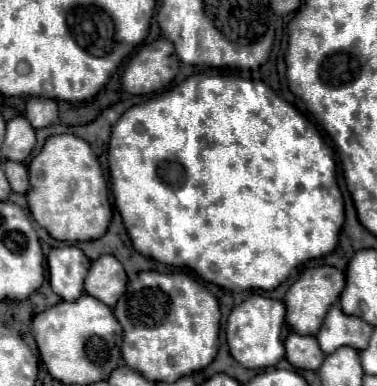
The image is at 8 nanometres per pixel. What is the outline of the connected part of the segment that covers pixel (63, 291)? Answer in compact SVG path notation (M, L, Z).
M78 246L54 248L48 254L48 272L52 290L66 302L74 302L84 294L84 278L90 260Z

